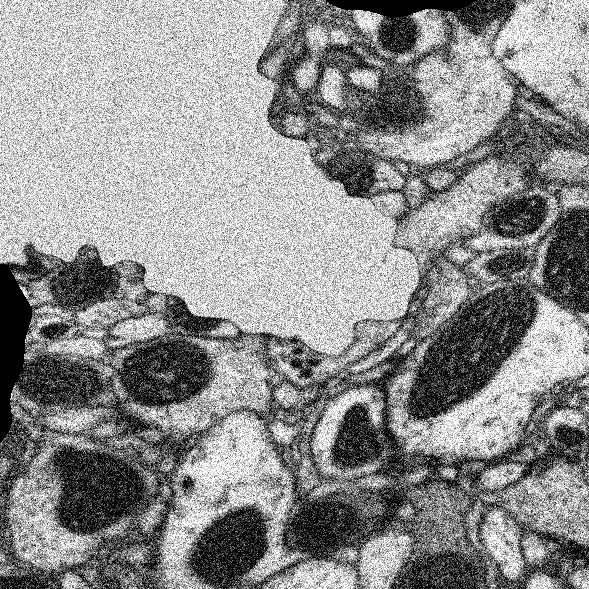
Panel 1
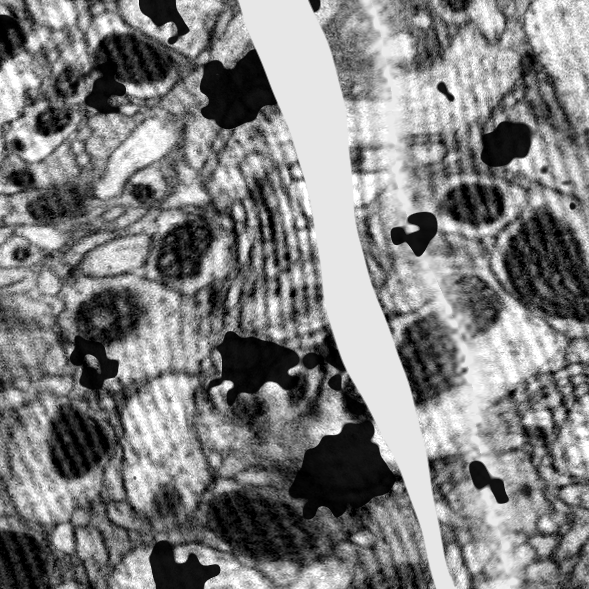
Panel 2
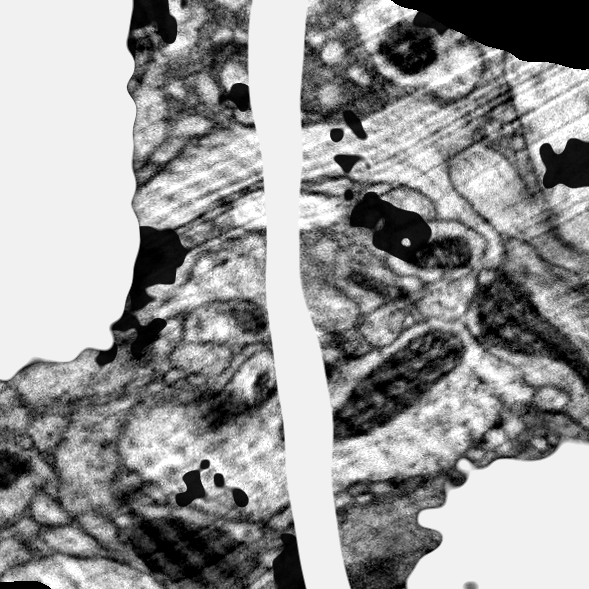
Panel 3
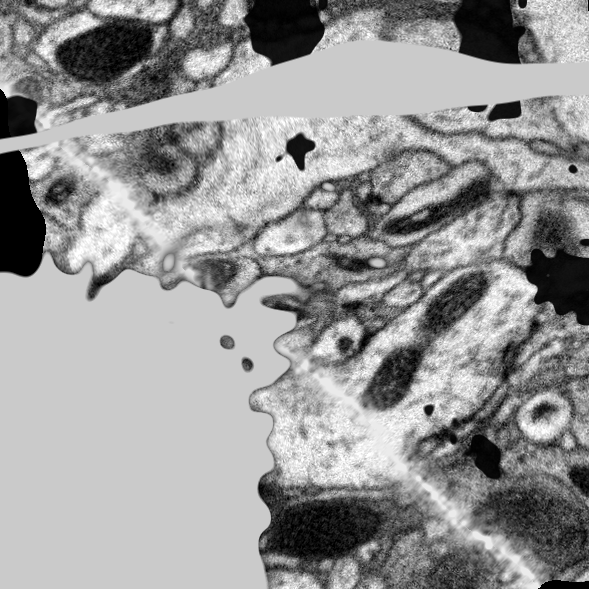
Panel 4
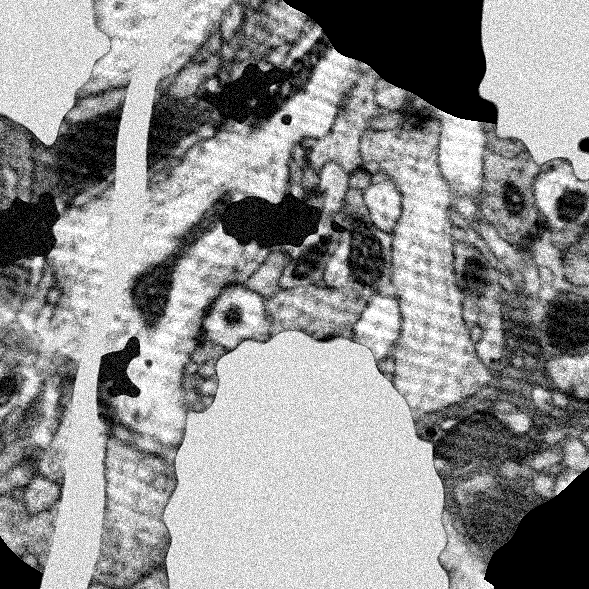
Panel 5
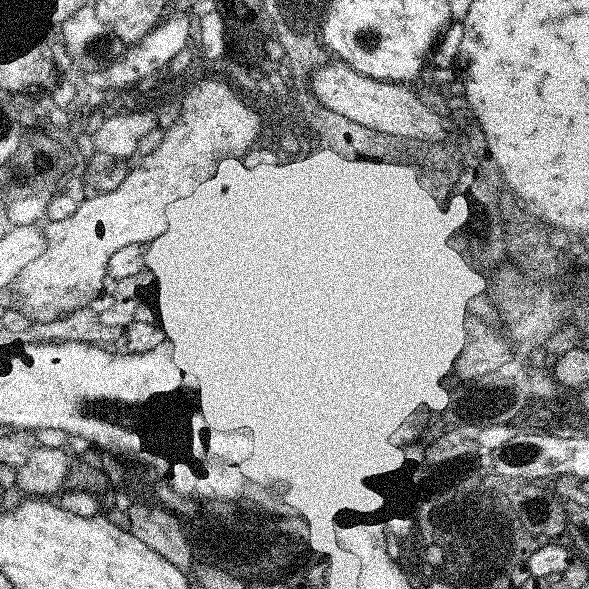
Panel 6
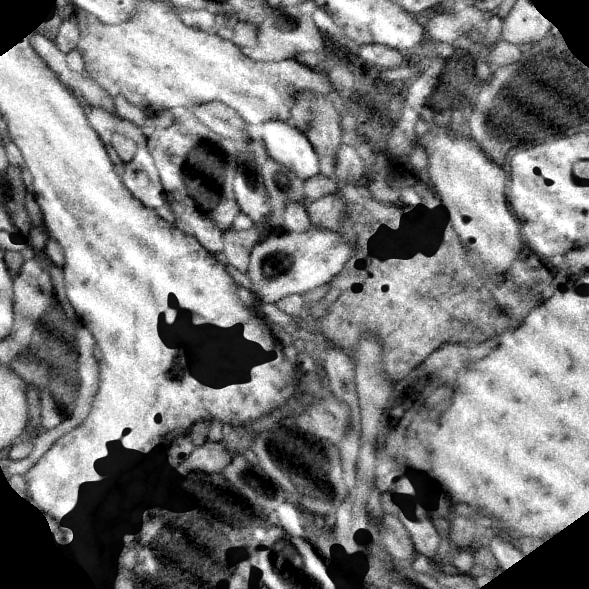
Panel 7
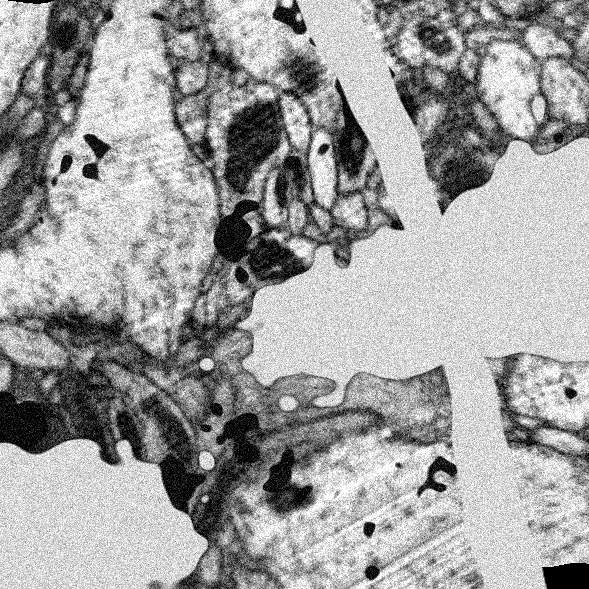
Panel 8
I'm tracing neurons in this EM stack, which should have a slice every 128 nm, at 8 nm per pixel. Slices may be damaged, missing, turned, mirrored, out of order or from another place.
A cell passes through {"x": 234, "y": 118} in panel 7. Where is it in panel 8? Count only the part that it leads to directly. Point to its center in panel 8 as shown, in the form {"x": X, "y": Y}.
{"x": 299, "y": 130}

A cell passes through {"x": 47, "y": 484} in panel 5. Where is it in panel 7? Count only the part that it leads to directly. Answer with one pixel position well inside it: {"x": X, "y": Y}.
{"x": 394, "y": 538}

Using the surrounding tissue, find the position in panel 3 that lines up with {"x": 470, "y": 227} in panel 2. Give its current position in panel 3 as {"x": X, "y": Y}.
{"x": 450, "y": 272}

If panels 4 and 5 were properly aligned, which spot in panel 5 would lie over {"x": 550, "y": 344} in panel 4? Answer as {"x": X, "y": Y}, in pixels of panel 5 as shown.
{"x": 50, "y": 427}

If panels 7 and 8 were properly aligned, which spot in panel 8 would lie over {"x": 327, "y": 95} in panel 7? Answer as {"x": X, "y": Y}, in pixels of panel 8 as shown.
{"x": 423, "y": 130}

